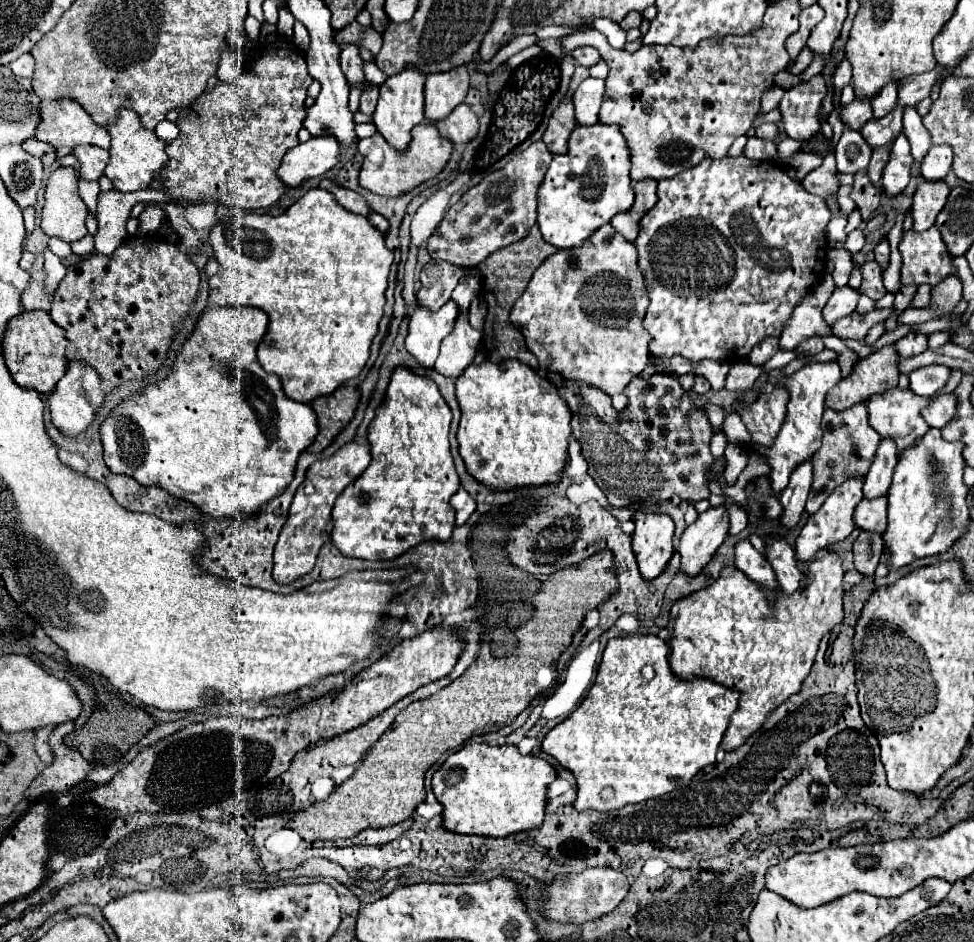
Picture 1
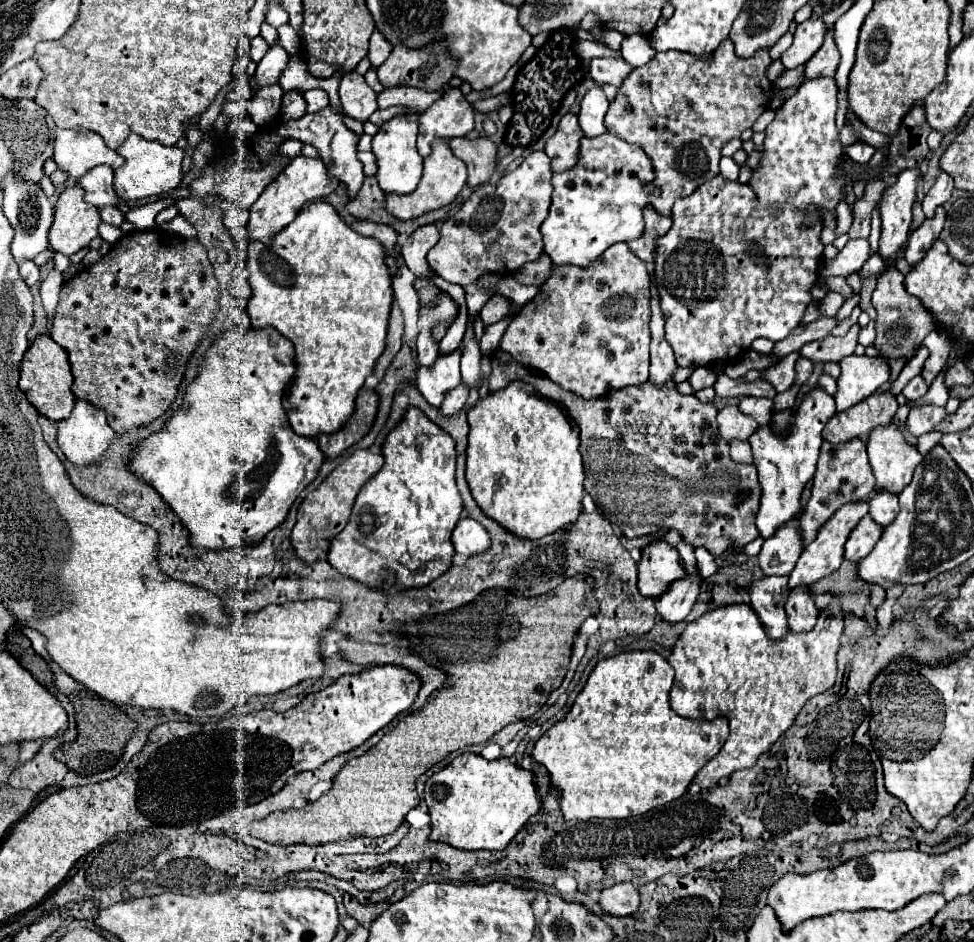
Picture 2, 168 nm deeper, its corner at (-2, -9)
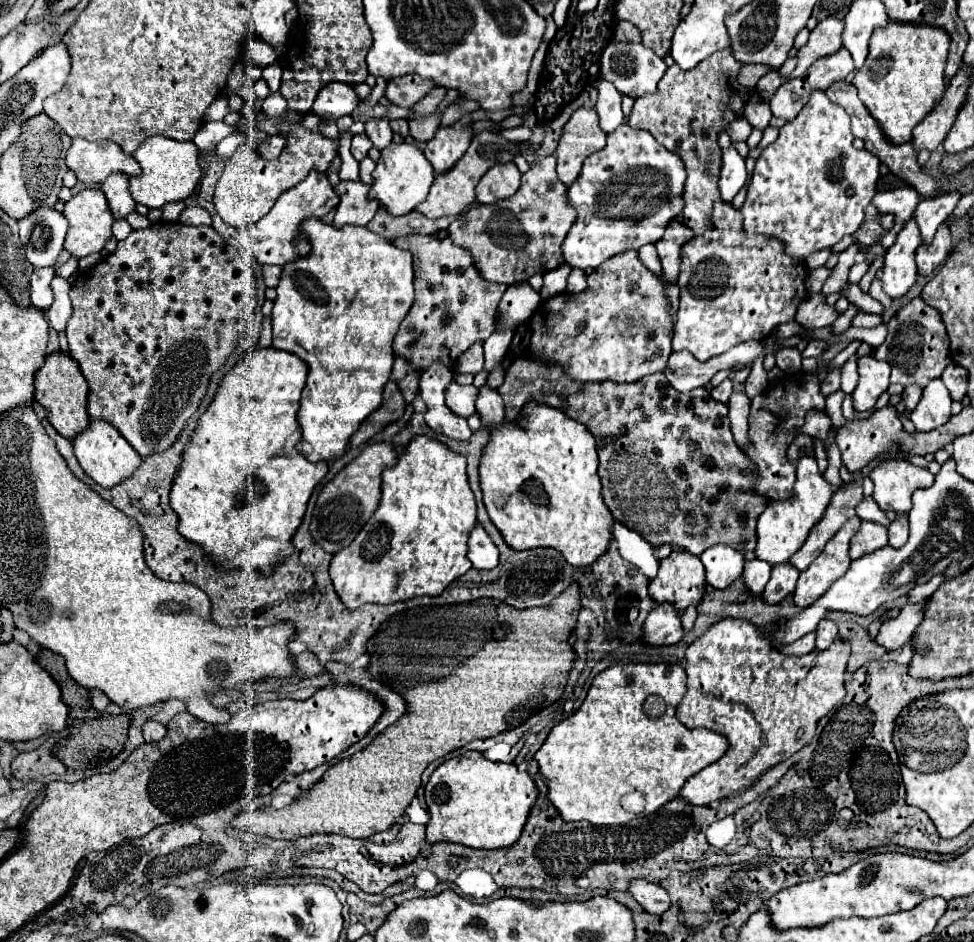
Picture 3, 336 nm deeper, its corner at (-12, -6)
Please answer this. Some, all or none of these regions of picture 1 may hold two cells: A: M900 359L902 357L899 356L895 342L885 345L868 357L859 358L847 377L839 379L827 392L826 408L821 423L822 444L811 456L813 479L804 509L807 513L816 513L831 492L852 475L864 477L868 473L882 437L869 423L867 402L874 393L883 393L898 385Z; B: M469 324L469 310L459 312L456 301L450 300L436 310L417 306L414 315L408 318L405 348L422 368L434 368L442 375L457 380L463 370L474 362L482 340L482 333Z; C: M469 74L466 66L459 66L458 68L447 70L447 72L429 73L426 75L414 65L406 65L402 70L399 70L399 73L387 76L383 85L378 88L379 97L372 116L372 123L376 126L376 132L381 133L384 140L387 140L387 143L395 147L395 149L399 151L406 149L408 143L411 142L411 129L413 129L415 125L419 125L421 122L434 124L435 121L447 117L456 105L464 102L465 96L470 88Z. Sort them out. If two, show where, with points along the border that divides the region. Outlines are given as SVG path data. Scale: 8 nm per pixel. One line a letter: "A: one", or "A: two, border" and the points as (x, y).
A: two, border (866, 402), (859, 400), (841, 409), (826, 408)
B: two, border (460, 312), (454, 320), (450, 333), (442, 340), (439, 346), (434, 367)
C: two, border (427, 75), (423, 87), (424, 121)

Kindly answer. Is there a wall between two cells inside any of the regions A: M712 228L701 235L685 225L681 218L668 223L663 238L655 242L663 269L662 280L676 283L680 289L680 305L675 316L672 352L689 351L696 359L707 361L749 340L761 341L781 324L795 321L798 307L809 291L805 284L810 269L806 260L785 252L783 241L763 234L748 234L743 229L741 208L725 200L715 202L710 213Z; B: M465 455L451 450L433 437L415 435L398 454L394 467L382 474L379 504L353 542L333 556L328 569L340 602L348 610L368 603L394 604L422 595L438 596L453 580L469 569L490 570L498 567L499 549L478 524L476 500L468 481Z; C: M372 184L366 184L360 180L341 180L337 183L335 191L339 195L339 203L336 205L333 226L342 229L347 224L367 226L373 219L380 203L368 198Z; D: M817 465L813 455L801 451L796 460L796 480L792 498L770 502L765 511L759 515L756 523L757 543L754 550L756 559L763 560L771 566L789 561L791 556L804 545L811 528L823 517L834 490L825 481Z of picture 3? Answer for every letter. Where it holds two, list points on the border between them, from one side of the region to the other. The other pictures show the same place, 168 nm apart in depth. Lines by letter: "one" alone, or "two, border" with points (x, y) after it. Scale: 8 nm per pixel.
A: two, border (694, 236), (689, 238), (679, 250), (680, 262), (676, 282)
B: two, border (478, 524), (469, 532), (466, 540), (466, 557), (472, 567)
C: one
D: one

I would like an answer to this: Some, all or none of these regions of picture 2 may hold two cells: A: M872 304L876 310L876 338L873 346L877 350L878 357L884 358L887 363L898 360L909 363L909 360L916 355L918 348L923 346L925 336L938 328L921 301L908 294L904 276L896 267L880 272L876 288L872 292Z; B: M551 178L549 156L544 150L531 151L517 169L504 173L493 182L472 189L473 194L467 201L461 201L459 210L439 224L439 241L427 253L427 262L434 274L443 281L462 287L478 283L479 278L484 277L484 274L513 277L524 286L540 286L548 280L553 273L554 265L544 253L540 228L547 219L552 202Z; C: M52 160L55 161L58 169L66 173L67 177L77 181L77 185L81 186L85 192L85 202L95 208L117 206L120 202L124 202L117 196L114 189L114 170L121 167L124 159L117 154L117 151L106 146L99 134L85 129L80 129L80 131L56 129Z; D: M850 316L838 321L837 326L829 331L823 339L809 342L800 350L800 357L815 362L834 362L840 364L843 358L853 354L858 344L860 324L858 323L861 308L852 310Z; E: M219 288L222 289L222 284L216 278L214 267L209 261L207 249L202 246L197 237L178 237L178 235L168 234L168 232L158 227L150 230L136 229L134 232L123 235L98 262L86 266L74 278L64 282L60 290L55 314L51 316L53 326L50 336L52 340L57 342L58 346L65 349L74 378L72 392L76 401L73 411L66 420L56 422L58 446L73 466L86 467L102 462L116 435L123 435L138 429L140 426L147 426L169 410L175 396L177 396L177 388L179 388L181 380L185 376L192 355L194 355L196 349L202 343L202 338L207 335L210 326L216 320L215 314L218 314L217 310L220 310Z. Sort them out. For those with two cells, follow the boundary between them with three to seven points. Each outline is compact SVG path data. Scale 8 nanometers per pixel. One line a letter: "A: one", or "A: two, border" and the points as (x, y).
A: one
B: two, border (543, 252), (535, 261), (524, 264), (513, 276)
C: two, border (113, 170), (106, 164), (96, 165), (78, 181)
D: two, border (858, 323), (855, 323), (842, 335), (829, 335)
E: two, border (76, 399), (79, 398), (96, 406), (104, 414), (106, 422), (116, 434)

